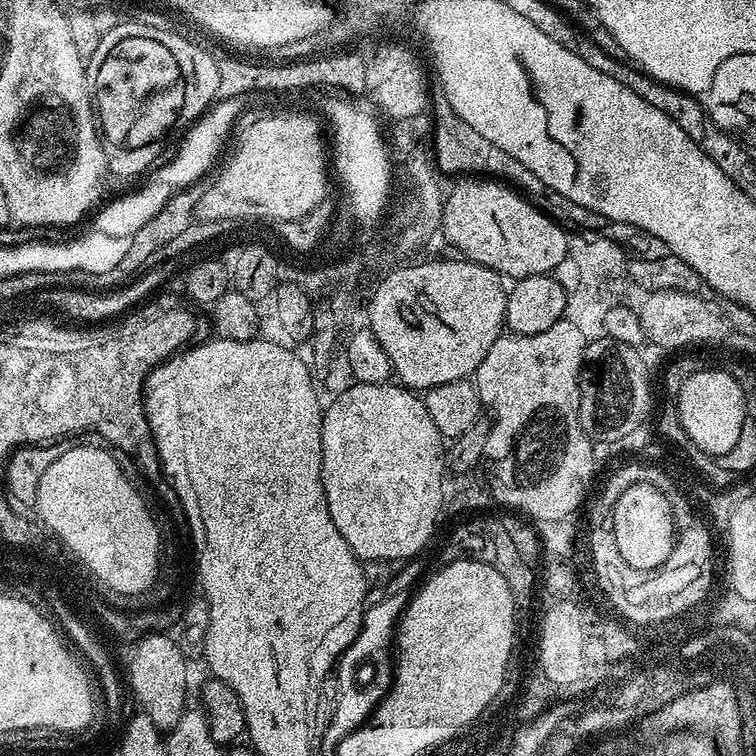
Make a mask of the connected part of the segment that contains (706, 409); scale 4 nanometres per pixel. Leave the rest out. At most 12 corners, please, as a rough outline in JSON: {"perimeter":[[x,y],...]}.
{"perimeter":[[731,371],[685,375],[674,412],[697,453],[724,458],[746,419]]}

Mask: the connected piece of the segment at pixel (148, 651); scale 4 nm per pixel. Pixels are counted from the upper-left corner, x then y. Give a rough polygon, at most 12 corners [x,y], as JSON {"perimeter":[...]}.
{"perimeter":[[145,634],[123,653],[127,687],[161,730],[178,726],[188,664],[168,634]]}

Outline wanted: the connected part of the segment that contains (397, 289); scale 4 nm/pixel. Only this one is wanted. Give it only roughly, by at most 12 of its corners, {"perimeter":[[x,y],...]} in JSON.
{"perimeter":[[467,258],[389,272],[366,326],[409,390],[467,380],[506,284]]}

